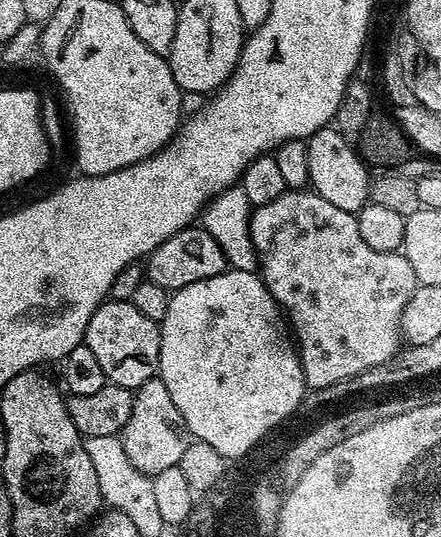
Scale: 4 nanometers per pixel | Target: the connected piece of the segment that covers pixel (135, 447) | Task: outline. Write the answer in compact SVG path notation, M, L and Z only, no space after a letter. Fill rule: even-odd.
M159 376L152 377L142 388L135 390L130 419L126 419L126 427L118 436L130 463L134 463L138 471L155 475L166 468L179 466L189 438L182 415L178 407L174 407L174 399L170 399L170 391L166 391L166 383Z

